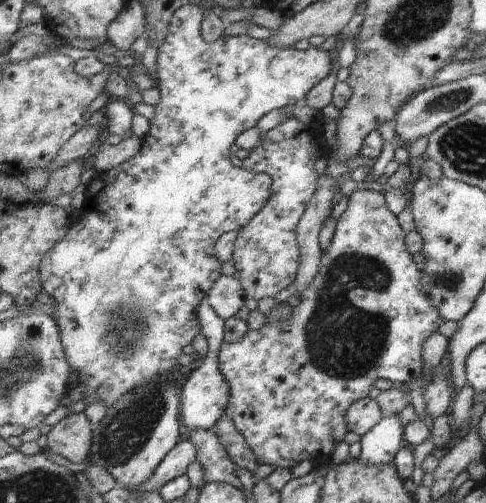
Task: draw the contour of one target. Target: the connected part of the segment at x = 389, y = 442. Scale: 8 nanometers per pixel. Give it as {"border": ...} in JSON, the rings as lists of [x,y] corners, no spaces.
{"border":[[[398,415],[383,417],[381,422],[361,437],[362,446],[359,460],[366,465],[386,465],[394,462],[402,449],[404,426]]]}

